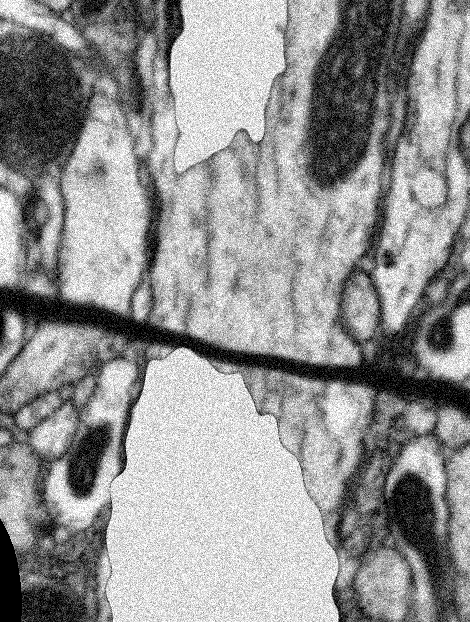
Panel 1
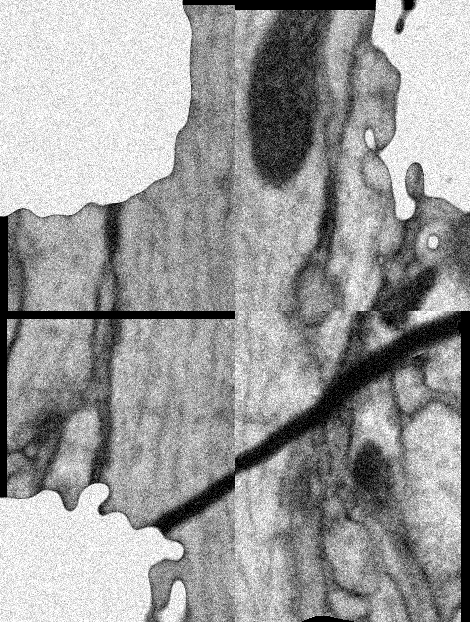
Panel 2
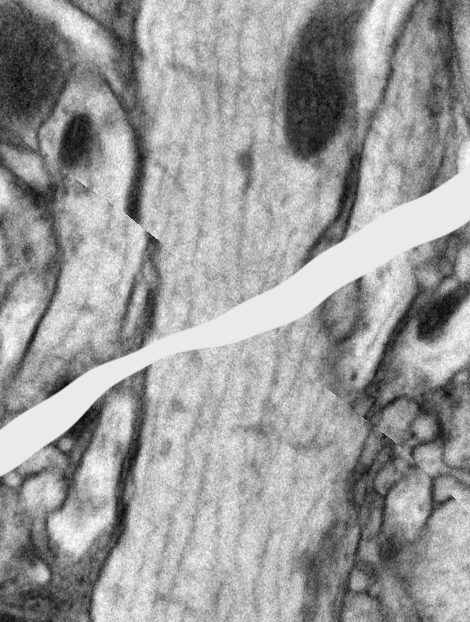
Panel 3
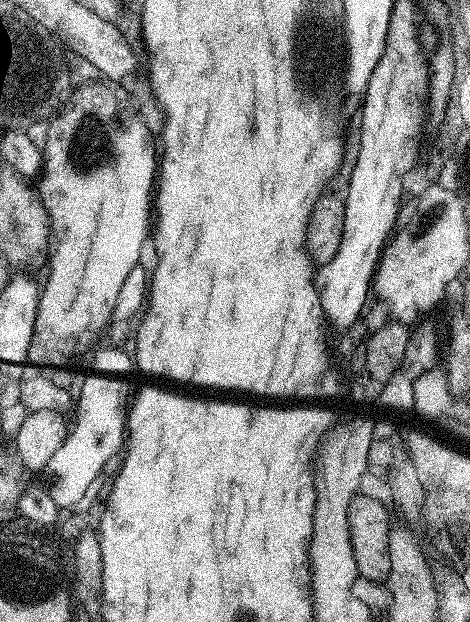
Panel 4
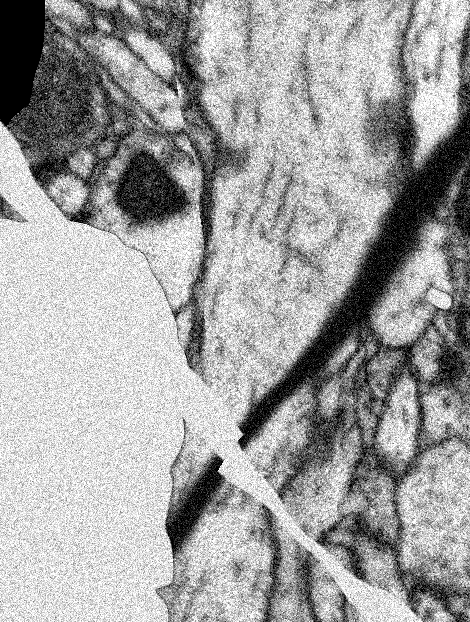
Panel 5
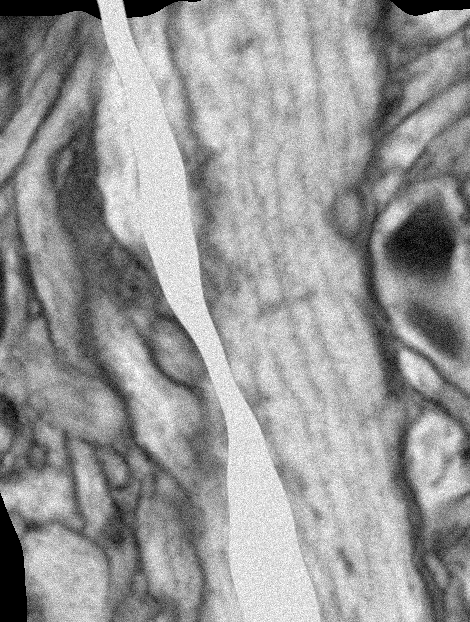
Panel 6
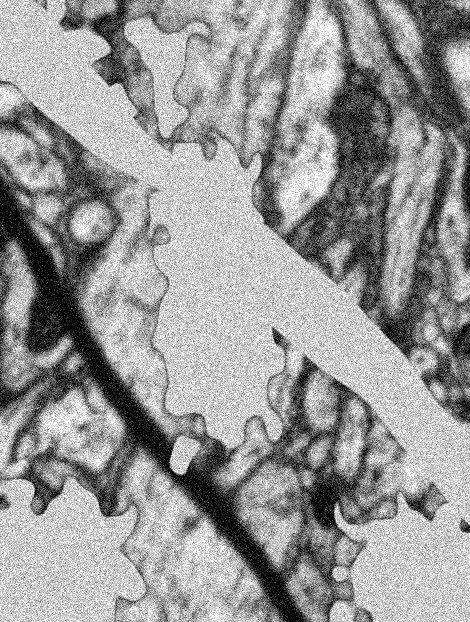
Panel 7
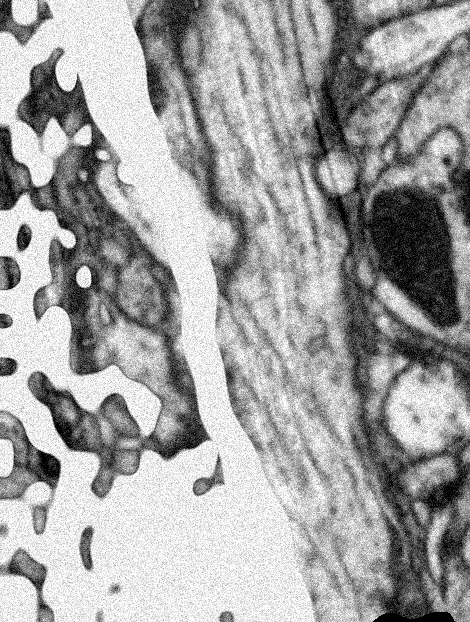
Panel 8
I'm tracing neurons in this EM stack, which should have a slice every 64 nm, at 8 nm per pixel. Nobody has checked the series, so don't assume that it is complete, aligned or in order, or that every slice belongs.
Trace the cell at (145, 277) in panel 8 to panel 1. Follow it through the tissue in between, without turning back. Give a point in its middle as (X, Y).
(361, 305)

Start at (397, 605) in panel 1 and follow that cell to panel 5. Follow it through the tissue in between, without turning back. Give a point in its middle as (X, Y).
(326, 579)

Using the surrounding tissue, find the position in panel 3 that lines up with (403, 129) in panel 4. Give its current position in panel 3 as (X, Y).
(398, 185)

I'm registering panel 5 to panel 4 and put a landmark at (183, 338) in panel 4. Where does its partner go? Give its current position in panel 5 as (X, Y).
(224, 349)

